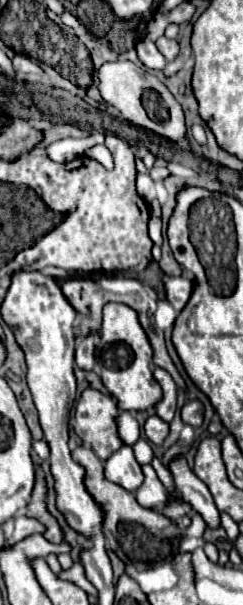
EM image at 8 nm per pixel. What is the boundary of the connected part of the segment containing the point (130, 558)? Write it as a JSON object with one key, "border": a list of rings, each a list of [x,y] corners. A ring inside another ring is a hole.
{"border":[[[79,446],[73,452],[73,460],[77,460],[77,464],[81,464],[85,468],[85,486],[91,492],[91,496],[101,504],[101,508],[105,510],[103,534],[105,534],[111,550],[121,558],[121,562],[125,566],[137,566],[139,572],[143,572],[145,568],[163,564],[163,562],[171,564],[173,556],[179,548],[179,542],[183,538],[183,530],[179,530],[179,526],[175,526],[165,514],[139,506],[133,492],[125,492],[125,488],[121,488],[119,484],[105,480],[103,460],[91,448]]]}

